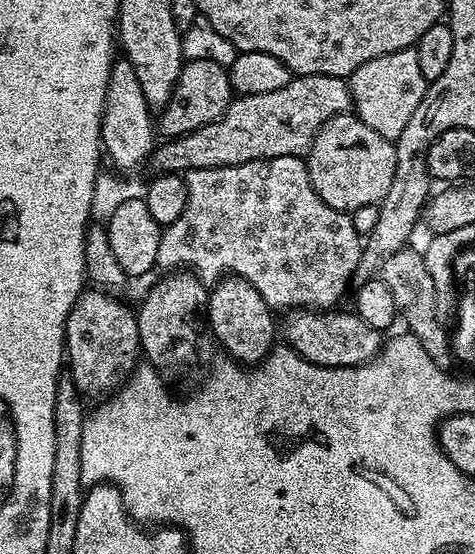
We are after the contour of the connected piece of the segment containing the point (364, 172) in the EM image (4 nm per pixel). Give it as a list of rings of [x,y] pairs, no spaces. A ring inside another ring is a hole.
[[[354,114],[334,116],[316,134],[304,159],[312,186],[328,206],[351,214],[360,206],[379,205],[396,178],[395,141],[380,138]]]

